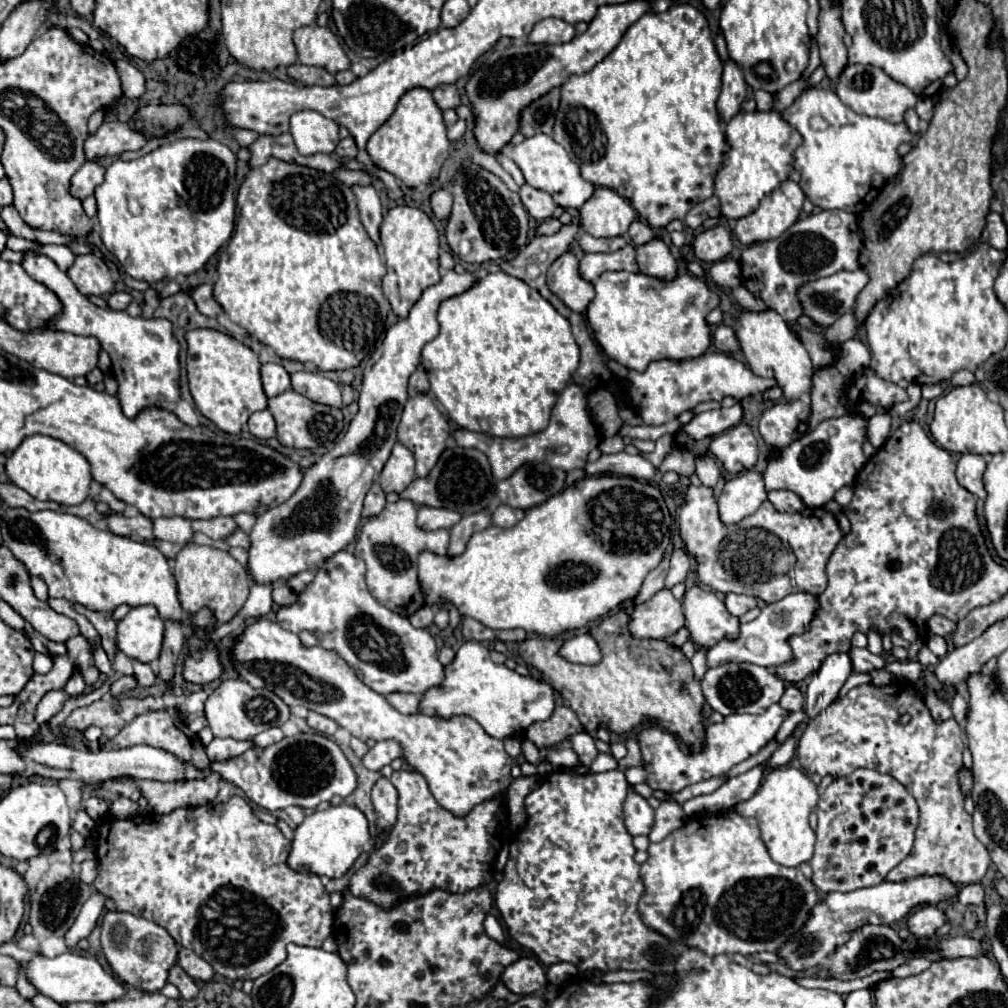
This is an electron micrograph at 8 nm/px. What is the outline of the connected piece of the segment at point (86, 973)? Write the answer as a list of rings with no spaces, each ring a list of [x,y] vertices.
[[[65,952],[55,958],[47,956],[33,956],[25,962],[25,966],[19,966],[19,972],[27,976],[27,980],[35,986],[35,990],[43,996],[49,996],[57,1002],[109,1002],[115,998],[121,998],[127,994],[127,986],[119,984],[113,976],[105,974],[101,964],[93,956],[79,956]]]

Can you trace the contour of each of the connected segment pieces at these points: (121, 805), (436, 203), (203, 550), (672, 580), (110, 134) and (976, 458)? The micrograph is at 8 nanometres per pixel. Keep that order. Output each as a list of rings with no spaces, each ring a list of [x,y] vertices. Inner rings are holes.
[[[117,798],[113,800],[111,804],[111,816],[113,818],[119,818],[119,820],[127,820],[127,818],[133,818],[137,814],[137,802],[131,802],[129,798]]]
[[[439,188],[431,194],[431,210],[433,214],[441,220],[441,222],[447,222],[449,216],[451,216],[451,204],[453,204],[453,196],[447,188]]]
[[[189,542],[177,554],[175,564],[173,564],[173,574],[177,580],[179,602],[191,614],[207,606],[215,612],[217,620],[225,622],[237,614],[237,610],[245,604],[249,596],[251,582],[247,578],[247,570],[227,550],[219,550],[213,546],[199,546],[195,542]]]
[[[675,548],[671,554],[671,568],[669,568],[669,574],[665,578],[665,586],[673,588],[675,584],[683,582],[687,572],[689,572],[689,556],[683,548]]]
[[[103,122],[93,134],[87,134],[83,150],[87,160],[99,160],[105,156],[119,156],[123,152],[137,152],[145,142],[147,140],[127,122]]]
[[[961,454],[957,462],[957,480],[963,488],[967,488],[971,494],[979,498],[987,498],[985,486],[983,486],[983,472],[985,472],[985,458],[981,454]]]

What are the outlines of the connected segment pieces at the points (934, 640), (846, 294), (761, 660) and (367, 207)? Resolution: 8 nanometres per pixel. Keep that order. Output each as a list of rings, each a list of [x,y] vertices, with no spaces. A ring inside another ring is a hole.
[[[927,634],[925,642],[927,642],[927,646],[931,648],[931,652],[933,652],[933,654],[937,654],[937,656],[941,656],[941,658],[947,654],[947,642],[945,642],[941,636]]]
[[[841,270],[833,276],[819,278],[799,286],[797,298],[803,312],[817,324],[829,326],[855,306],[857,294],[865,288],[869,276],[863,270]]]
[[[793,592],[793,594],[787,594],[785,598],[781,598],[779,602],[767,604],[753,622],[743,624],[739,628],[737,638],[723,638],[713,648],[709,648],[709,652],[707,652],[709,666],[713,668],[713,666],[729,664],[729,662],[749,662],[749,664],[757,664],[757,666],[765,666],[765,668],[777,668],[777,666],[793,660],[793,650],[789,646],[789,638],[799,636],[809,630],[809,624],[815,618],[817,608],[819,608],[817,596],[807,594],[807,592]]]
[[[355,186],[353,188],[355,196],[357,196],[357,206],[359,206],[359,214],[361,214],[361,222],[369,234],[369,238],[375,244],[381,244],[379,240],[379,226],[381,226],[381,202],[379,196],[375,192],[373,186]]]

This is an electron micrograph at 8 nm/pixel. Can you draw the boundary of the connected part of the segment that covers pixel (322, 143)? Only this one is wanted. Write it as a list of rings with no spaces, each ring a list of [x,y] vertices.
[[[315,110],[295,112],[289,120],[289,132],[299,154],[303,156],[317,152],[331,154],[335,144],[339,144],[339,126]]]

